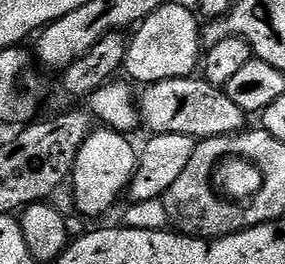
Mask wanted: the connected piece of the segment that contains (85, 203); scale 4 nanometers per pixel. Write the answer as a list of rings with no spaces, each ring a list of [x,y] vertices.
[[[111,129],[93,130],[90,137],[86,137],[86,141],[80,149],[78,149],[78,157],[76,164],[70,176],[70,188],[76,194],[76,207],[84,215],[104,215],[116,203],[119,195],[123,196],[128,190],[128,185],[132,181],[132,175],[136,171],[136,161],[138,158],[137,148],[132,148],[132,143],[127,134],[113,131]]]

